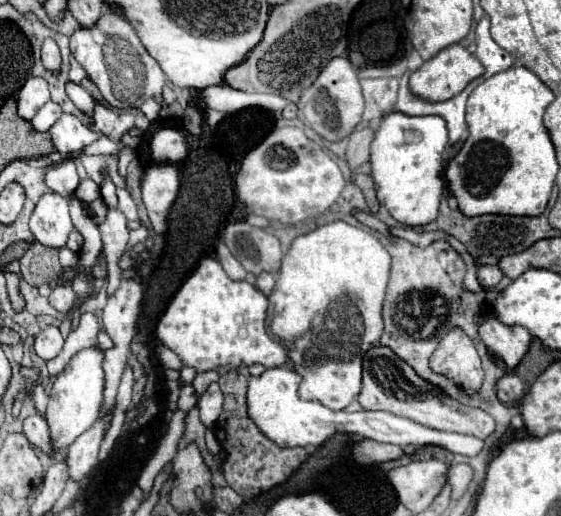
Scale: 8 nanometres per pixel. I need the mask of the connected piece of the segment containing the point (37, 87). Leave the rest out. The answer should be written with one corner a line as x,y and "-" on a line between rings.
31,77
25,81
25,85
21,87
19,93
19,101
17,101
17,109
19,115
27,121
31,121
37,111
43,107
43,103
49,101
49,85
43,77

